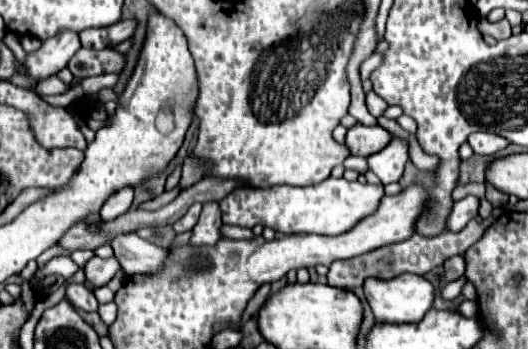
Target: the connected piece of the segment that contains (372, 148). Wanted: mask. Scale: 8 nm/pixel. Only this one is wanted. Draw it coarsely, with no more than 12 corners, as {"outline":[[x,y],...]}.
{"outline":[[382,126],[348,128],[346,146],[354,156],[380,152],[394,136]]}

